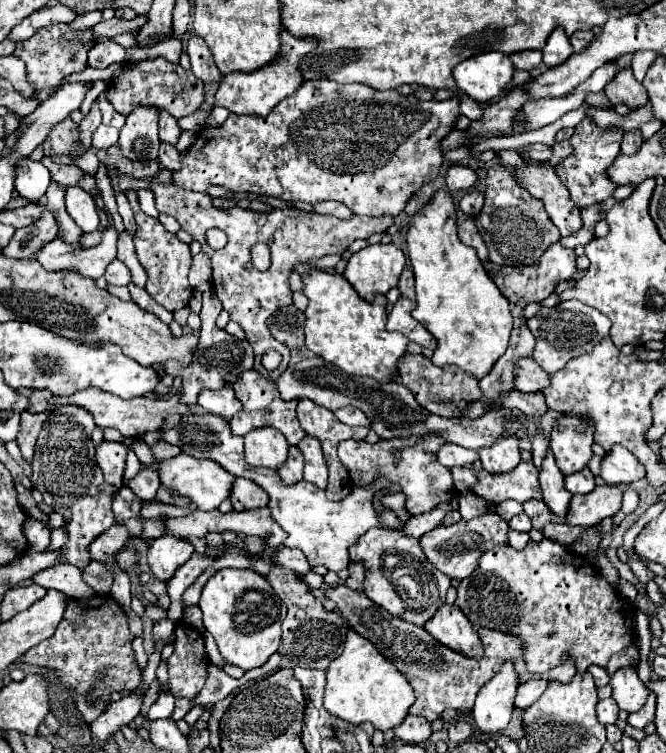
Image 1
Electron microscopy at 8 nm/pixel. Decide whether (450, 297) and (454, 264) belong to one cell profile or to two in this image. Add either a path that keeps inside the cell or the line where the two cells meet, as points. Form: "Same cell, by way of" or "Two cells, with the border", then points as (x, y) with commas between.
Same cell, by way of (450, 281)

